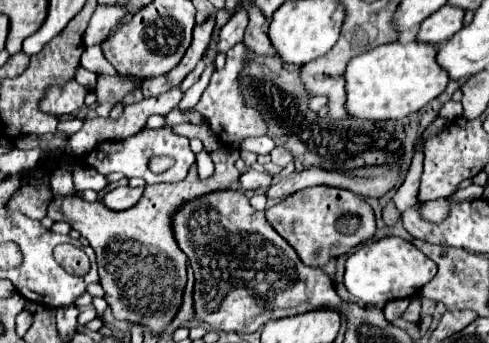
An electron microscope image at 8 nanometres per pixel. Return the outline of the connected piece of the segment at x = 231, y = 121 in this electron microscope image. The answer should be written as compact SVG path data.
M236 43L230 51L228 51L228 59L224 69L216 71L210 77L210 85L206 87L200 103L194 107L198 109L208 121L210 121L210 129L214 131L214 135L222 141L222 145L226 147L236 147L242 139L252 137L252 135L266 135L268 133L268 125L262 119L260 111L256 111L254 107L248 107L240 89L240 73L244 71L244 61L248 57L248 49L244 43Z

